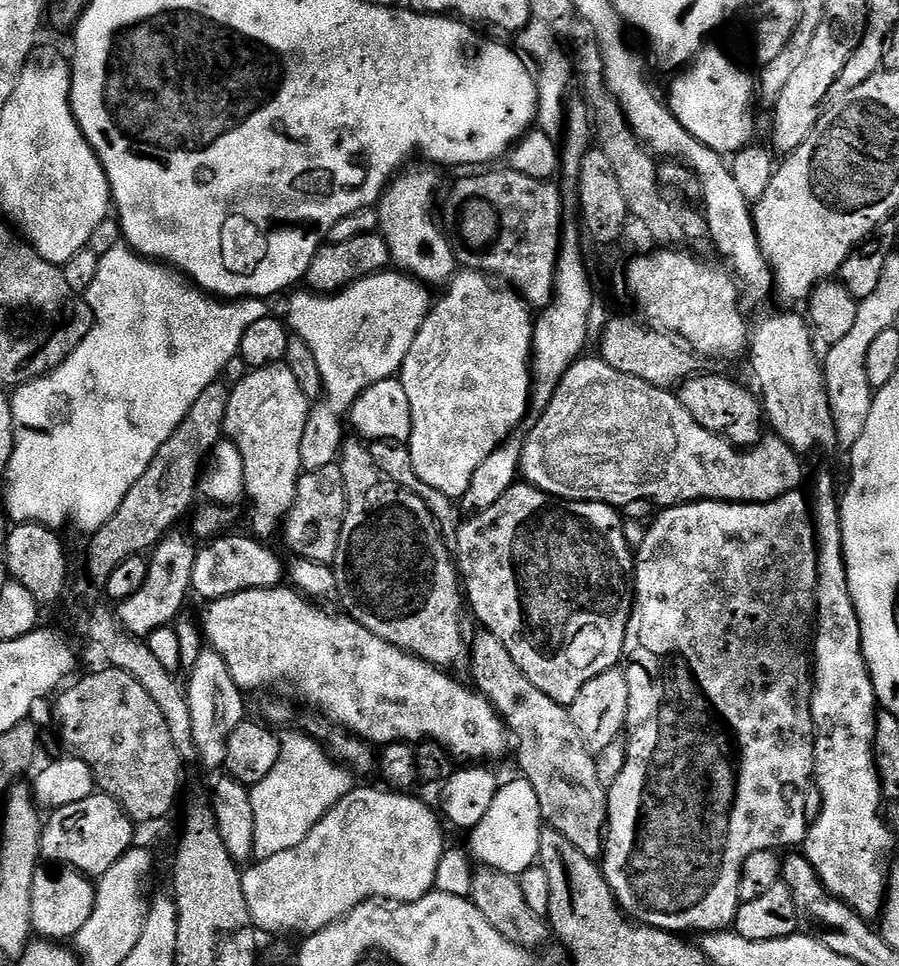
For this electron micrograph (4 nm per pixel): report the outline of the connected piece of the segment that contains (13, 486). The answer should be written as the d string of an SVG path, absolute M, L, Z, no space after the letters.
M127 243L114 246L100 258L98 262L98 275L90 285L86 293L88 307L92 309L92 329L82 338L82 342L55 370L47 376L40 376L31 380L29 384L21 384L11 393L12 422L14 425L14 443L12 445L12 457L8 468L2 474L4 480L4 508L9 521L17 524L41 524L53 530L60 530L67 520L73 520L85 534L91 534L106 526L110 518L114 518L114 510L122 506L122 498L130 494L130 486L146 474L146 466L154 462L154 454L162 450L162 442L178 430L178 426L190 414L190 406L198 402L198 394L206 390L206 386L217 383L224 372L224 367L233 359L237 359L242 342L242 334L246 334L246 326L258 322L258 318L266 318L270 315L265 301L260 298L241 298L231 302L225 302L199 288L188 279L180 270L169 266L164 262L153 262L138 253L133 252Z

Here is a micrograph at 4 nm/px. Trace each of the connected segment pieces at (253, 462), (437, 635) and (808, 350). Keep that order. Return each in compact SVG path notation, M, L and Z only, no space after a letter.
M275 364L265 368L254 368L230 388L230 406L226 406L224 419L224 436L238 446L238 454L242 454L244 467L244 490L247 499L252 499L251 535L256 538L268 538L281 531L284 518L292 508L296 497L296 487L302 475L301 443L305 433L310 401L298 386L294 374L290 374L287 364Z
M348 438L343 441L338 455L338 463L342 470L342 482L346 486L346 510L344 511L342 534L340 535L336 559L334 561L334 571L336 574L338 600L344 603L343 611L351 616L353 620L358 621L362 626L366 626L366 630L378 634L378 638L382 638L386 642L398 646L404 652L410 652L412 655L436 665L437 668L445 670L456 670L452 668L467 669L470 664L470 644L466 636L464 640L466 597L462 591L462 581L460 579L458 565L453 553L450 551L449 545L448 548L444 545L444 543L446 543L446 537L440 525L436 523L436 517L433 516L421 496L415 496L413 492L406 490L401 484L396 484L394 481L389 480L388 477L381 472L378 465L374 462L371 447L369 447L363 439L352 439L356 440Z
M795 311L776 312L768 316L760 325L753 327L750 332L750 356L752 352L752 372L760 383L759 395L762 397L764 414L771 431L782 437L795 452L807 454L815 448L836 448L836 427L830 414L828 394L824 391L824 370L821 361L816 360L814 332L809 321L803 315L795 316Z

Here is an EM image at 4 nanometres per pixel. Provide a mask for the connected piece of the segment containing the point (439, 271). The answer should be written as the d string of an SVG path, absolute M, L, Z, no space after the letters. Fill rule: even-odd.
M431 162L419 163L405 167L380 197L378 231L384 237L386 246L390 246L392 259L397 269L403 270L408 276L425 286L431 286L431 284L444 286L456 275L458 261L447 231L438 219L436 195L440 191L441 193L445 191L444 176L440 173L443 171Z

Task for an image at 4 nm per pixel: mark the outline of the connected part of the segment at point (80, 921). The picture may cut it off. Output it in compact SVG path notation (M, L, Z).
M41 866L34 874L30 909L32 931L37 937L53 942L71 941L78 930L86 926L90 914L94 914L95 901L96 884L83 872L63 866Z

